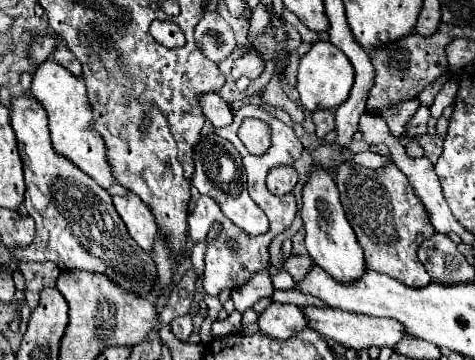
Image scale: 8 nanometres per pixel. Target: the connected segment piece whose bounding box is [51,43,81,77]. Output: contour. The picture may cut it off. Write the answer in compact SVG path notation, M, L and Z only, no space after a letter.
M61 43L61 45L55 49L55 53L51 55L51 59L53 59L55 63L63 65L65 69L69 69L75 77L79 77L79 75L81 75L81 65L79 65L77 57L69 51L69 47L67 47L65 43Z

